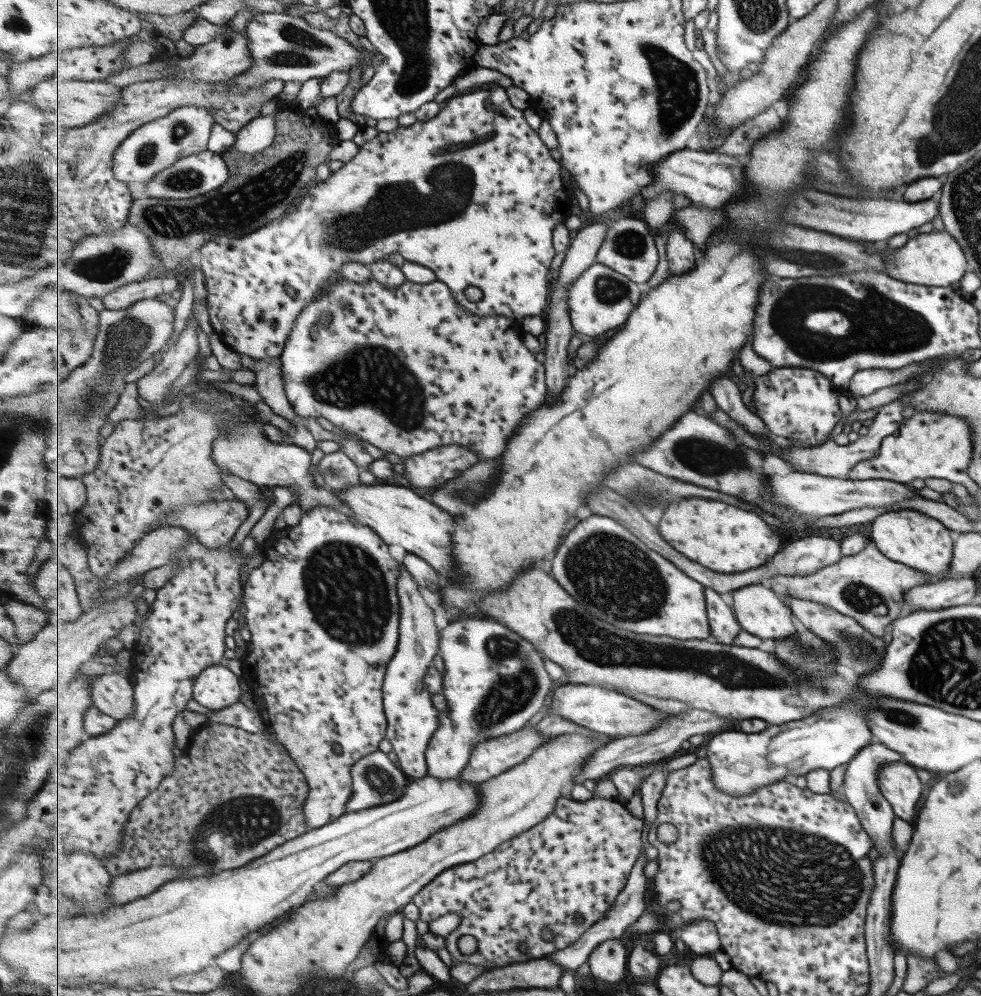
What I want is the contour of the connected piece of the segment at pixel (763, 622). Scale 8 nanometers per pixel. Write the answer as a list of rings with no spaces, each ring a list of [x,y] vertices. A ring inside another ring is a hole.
[[[767,583],[747,586],[732,593],[737,620],[743,630],[751,632],[759,638],[775,640],[787,640],[797,634],[797,623],[793,610],[787,603],[769,588]]]

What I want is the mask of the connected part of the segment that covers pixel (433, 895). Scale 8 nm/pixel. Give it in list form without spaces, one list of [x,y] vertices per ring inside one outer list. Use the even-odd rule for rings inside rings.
[[[594,796],[586,802],[576,802],[572,799],[559,798],[553,815],[545,818],[545,820],[541,821],[535,828],[529,829],[529,831],[521,833],[518,837],[499,845],[499,848],[493,849],[493,851],[486,854],[485,857],[479,858],[478,861],[451,867],[439,874],[438,877],[435,877],[435,880],[431,881],[431,884],[425,886],[422,892],[414,897],[413,901],[419,907],[421,913],[420,918],[430,923],[450,912],[461,913],[463,920],[461,920],[459,928],[454,930],[446,938],[447,950],[451,956],[460,963],[473,964],[473,966],[485,966],[485,968],[497,969],[512,965],[513,963],[524,963],[532,959],[547,957],[549,954],[557,952],[557,950],[563,950],[563,948],[571,946],[577,942],[589,928],[607,916],[607,912],[609,912],[611,906],[615,904],[617,896],[619,896],[621,892],[623,892],[623,888],[627,886],[629,876],[633,872],[633,867],[637,864],[639,855],[641,855],[641,851],[643,851],[643,818],[633,816],[624,805],[625,804],[619,804],[616,799],[594,798]],[[576,914],[579,914],[582,918],[582,921],[579,923],[575,921]],[[545,927],[553,932],[553,938],[550,941],[543,940],[541,937],[541,930]],[[467,934],[470,934],[476,939],[478,946],[474,953],[463,954],[457,947],[457,940],[459,940],[461,936],[467,936]],[[521,942],[527,946],[525,952],[519,950],[519,944],[521,944]]]

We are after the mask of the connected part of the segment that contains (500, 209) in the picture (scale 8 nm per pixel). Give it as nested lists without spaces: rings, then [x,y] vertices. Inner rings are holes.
[[[492,84],[488,90],[474,91],[458,97],[451,97],[438,115],[426,122],[416,122],[408,127],[399,126],[390,132],[382,132],[369,142],[361,146],[361,150],[353,160],[330,173],[325,181],[317,181],[297,204],[291,213],[283,218],[265,223],[258,231],[249,233],[241,238],[215,237],[201,248],[200,269],[207,278],[207,290],[209,290],[209,302],[207,309],[212,320],[213,331],[223,343],[235,350],[240,355],[251,356],[256,360],[271,360],[280,358],[287,346],[287,340],[298,324],[299,314],[315,302],[327,288],[330,288],[341,276],[341,268],[347,262],[359,262],[359,264],[371,265],[379,260],[386,260],[387,256],[398,252],[409,262],[423,264],[435,271],[438,280],[446,282],[455,300],[469,310],[475,316],[503,315],[512,320],[521,322],[527,316],[540,316],[548,308],[549,300],[549,272],[553,258],[557,256],[557,249],[553,248],[553,230],[563,223],[567,216],[571,215],[571,196],[565,190],[563,178],[561,178],[561,166],[559,158],[543,142],[538,130],[533,130],[525,114],[517,108],[513,108],[505,87]],[[476,286],[483,292],[483,297],[477,302],[470,302],[465,298],[465,288]]]

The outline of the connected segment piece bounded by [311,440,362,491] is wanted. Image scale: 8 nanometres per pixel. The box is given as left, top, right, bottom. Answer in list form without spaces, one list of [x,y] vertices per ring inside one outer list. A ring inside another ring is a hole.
[[[333,440],[315,442],[315,447],[323,450],[326,455],[315,468],[311,468],[311,474],[316,470],[324,479],[326,486],[333,491],[339,491],[362,484],[359,478],[362,469],[347,453],[340,450],[338,442]]]

